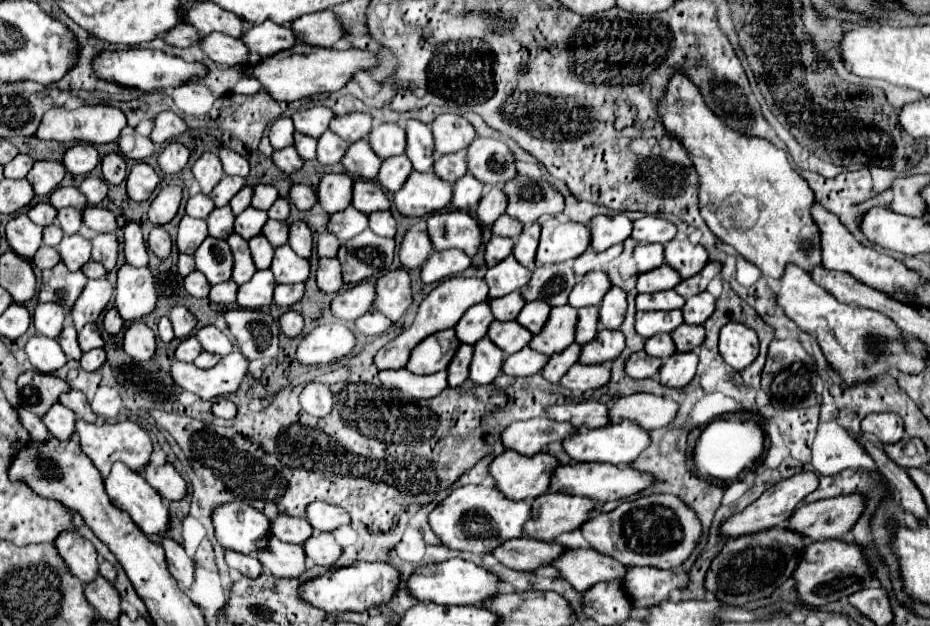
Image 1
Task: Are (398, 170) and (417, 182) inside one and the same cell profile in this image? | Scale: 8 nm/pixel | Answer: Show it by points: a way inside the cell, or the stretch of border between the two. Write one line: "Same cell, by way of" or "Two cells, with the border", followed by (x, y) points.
Two cells, with the border (391, 196), (393, 194), (396, 194), (404, 186), (404, 183), (406, 183), (408, 177), (412, 174), (413, 170)

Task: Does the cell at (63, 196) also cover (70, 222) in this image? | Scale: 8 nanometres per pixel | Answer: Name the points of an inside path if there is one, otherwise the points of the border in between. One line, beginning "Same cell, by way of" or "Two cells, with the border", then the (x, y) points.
Two cells, with the border (58, 210), (68, 207), (75, 207), (83, 210)

